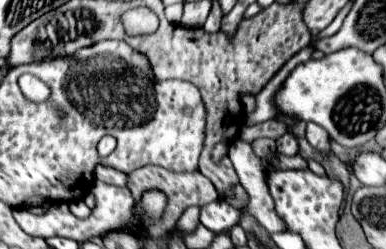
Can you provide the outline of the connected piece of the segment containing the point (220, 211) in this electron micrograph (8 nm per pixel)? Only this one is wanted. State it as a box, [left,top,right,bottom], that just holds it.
[201,198,239,230]

